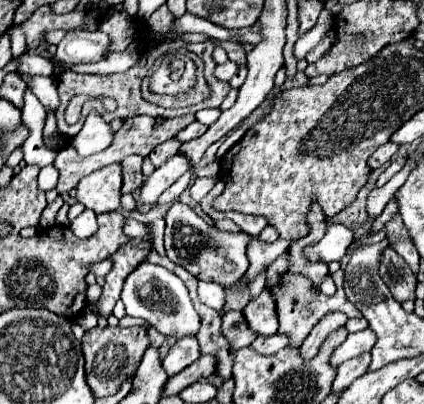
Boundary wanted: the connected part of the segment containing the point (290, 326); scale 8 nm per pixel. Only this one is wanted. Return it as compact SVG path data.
M284 275L282 281L272 287L278 301L278 319L280 319L280 333L286 333L286 337L290 337L290 345L302 345L302 341L308 337L310 329L326 315L326 313L334 313L334 311L342 311L348 317L362 317L362 313L358 313L358 309L354 309L354 305L350 305L350 301L346 301L344 289L338 289L332 297L326 297L322 293L312 293L312 283L304 277L294 277L294 275Z

